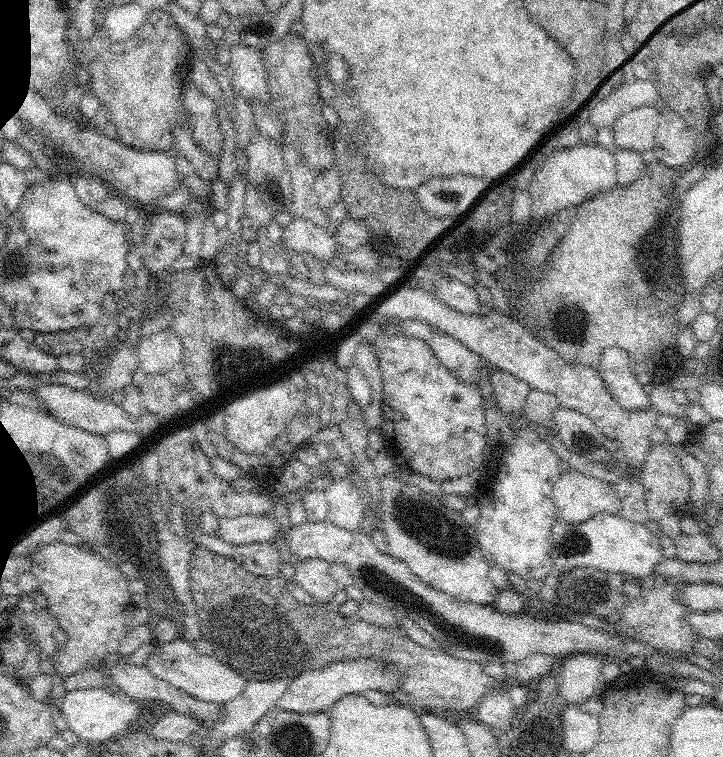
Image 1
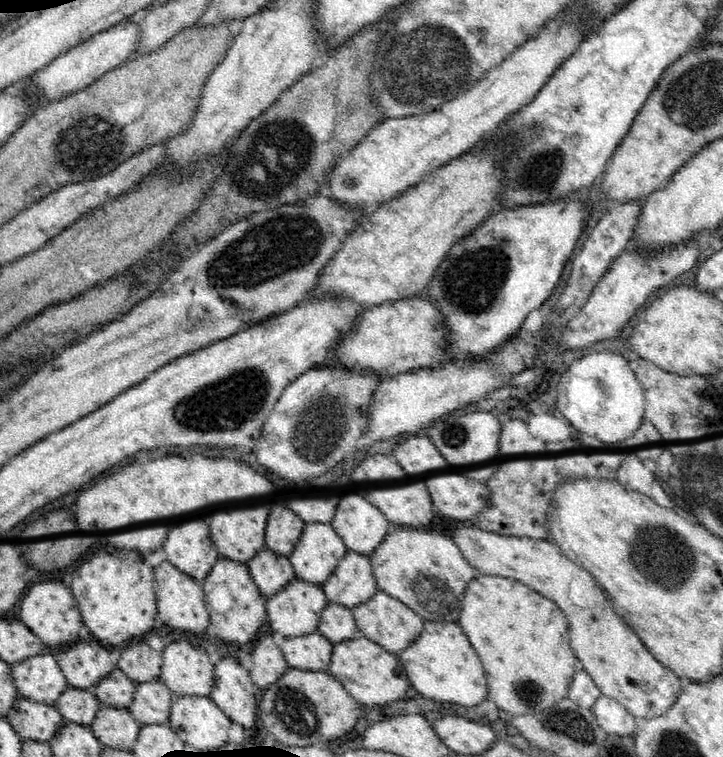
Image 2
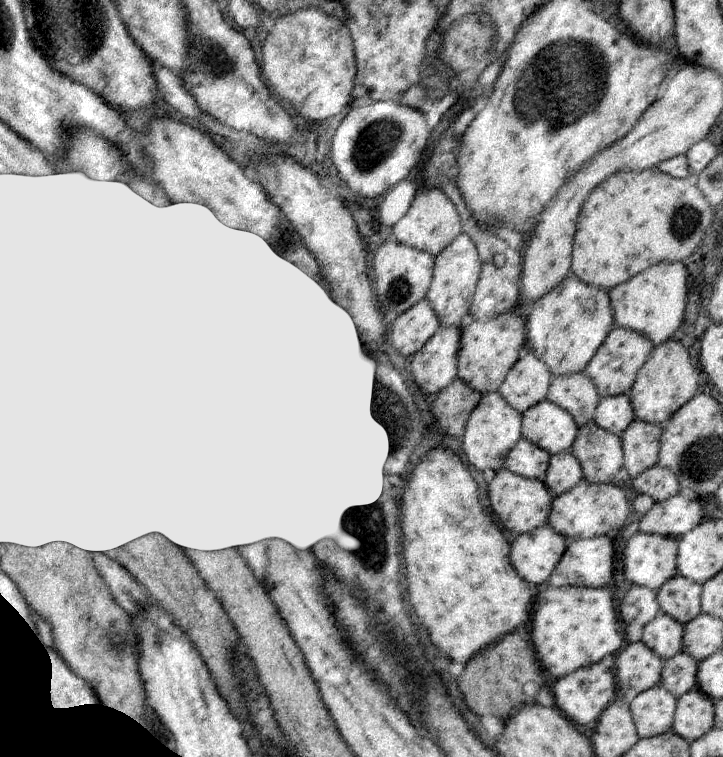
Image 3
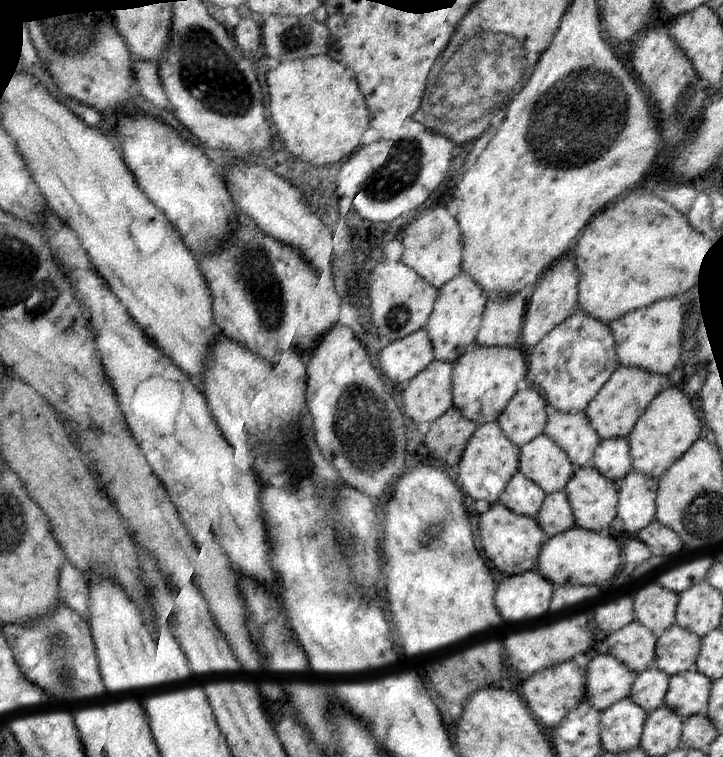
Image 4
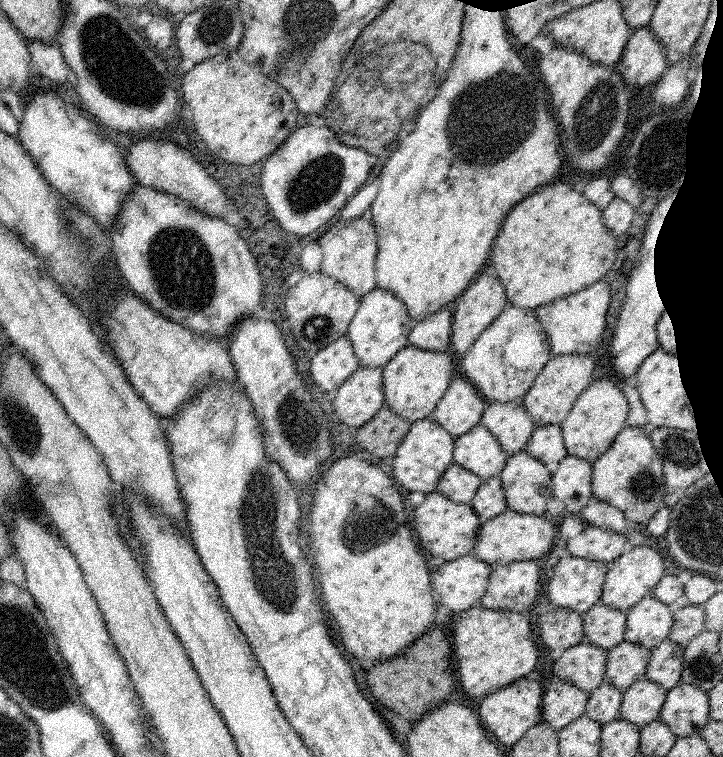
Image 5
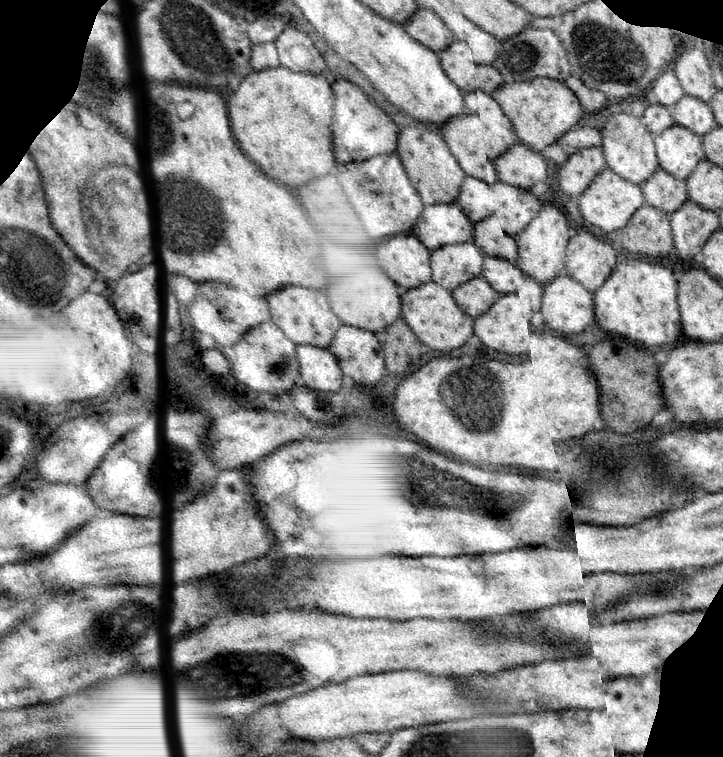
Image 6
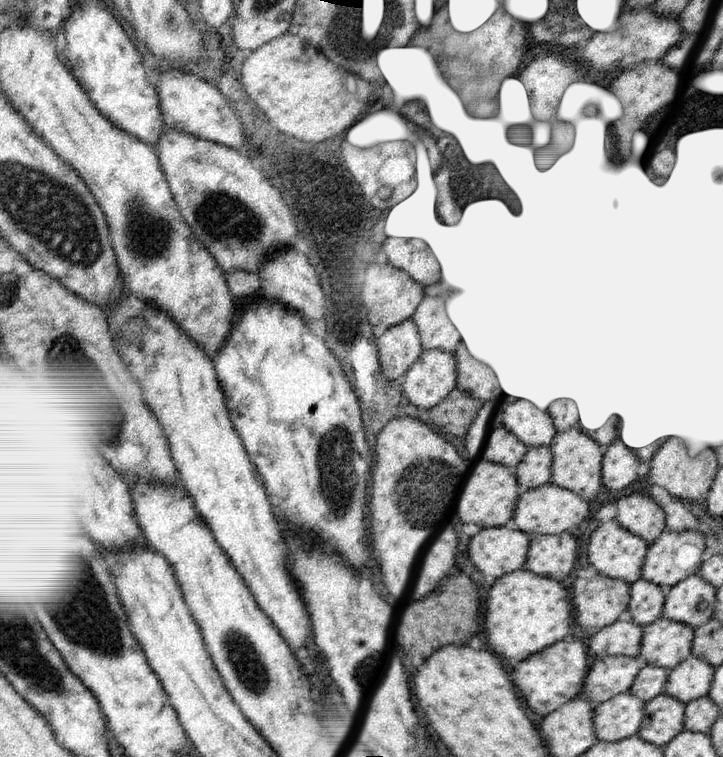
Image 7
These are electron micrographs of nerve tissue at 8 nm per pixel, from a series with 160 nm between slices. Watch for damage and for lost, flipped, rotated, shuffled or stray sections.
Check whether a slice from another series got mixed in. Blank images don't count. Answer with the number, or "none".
1

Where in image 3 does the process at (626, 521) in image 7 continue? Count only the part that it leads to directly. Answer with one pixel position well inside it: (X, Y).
(678, 516)

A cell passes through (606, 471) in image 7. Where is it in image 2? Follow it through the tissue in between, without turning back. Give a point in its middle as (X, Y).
(312, 652)

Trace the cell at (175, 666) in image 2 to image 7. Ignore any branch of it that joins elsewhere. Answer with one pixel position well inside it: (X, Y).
(617, 553)

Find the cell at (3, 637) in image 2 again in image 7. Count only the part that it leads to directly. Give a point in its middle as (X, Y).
(569, 732)

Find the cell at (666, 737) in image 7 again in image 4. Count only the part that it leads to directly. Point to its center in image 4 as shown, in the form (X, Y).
(662, 734)

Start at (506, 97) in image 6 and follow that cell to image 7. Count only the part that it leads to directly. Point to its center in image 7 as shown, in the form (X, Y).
(687, 467)

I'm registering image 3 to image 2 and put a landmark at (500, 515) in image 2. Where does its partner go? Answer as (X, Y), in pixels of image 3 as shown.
(516, 243)

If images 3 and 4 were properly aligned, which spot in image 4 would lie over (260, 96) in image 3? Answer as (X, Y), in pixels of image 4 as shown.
(267, 129)

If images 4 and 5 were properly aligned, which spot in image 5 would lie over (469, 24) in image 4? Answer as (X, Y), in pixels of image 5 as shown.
(378, 29)

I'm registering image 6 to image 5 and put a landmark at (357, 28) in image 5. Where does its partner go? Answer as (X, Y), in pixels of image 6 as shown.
(44, 206)

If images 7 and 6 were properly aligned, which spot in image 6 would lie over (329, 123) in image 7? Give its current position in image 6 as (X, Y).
(115, 348)

